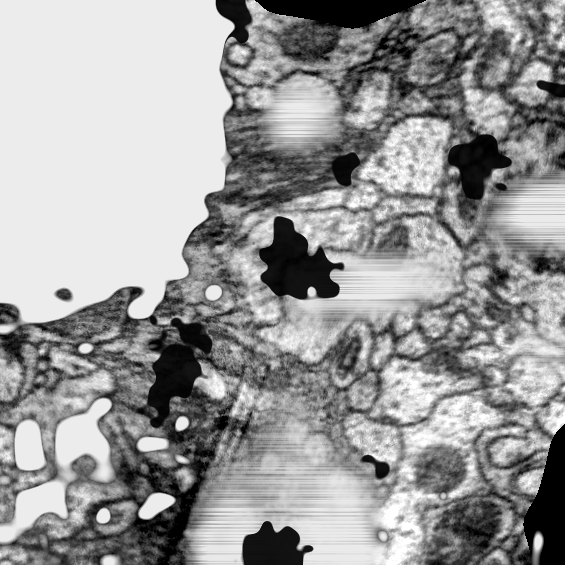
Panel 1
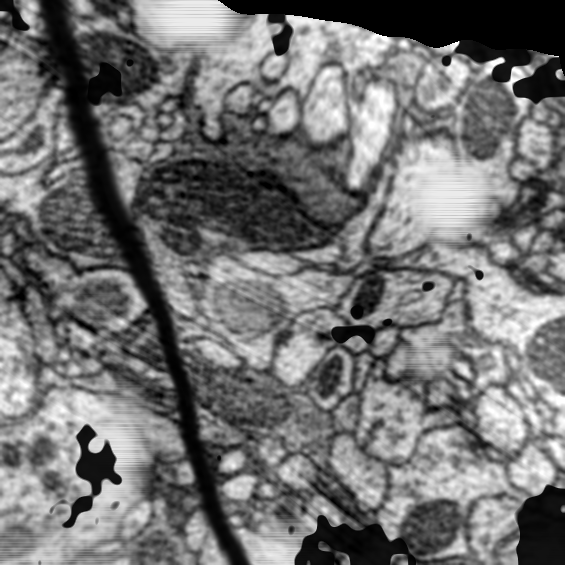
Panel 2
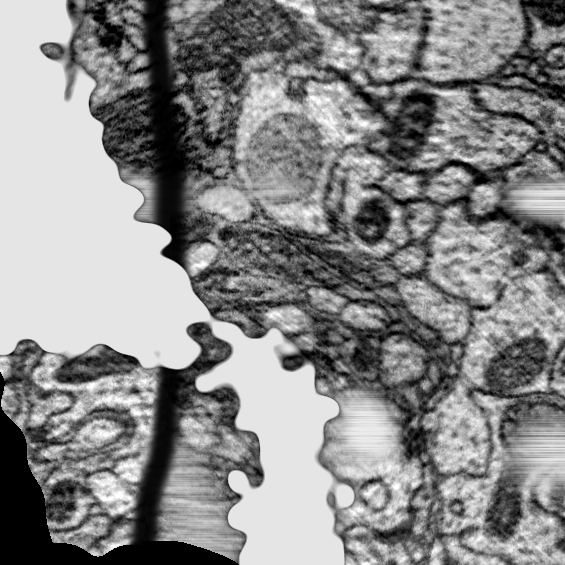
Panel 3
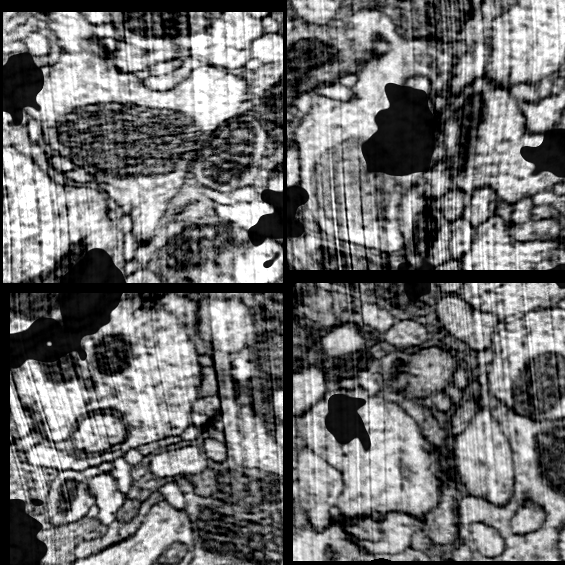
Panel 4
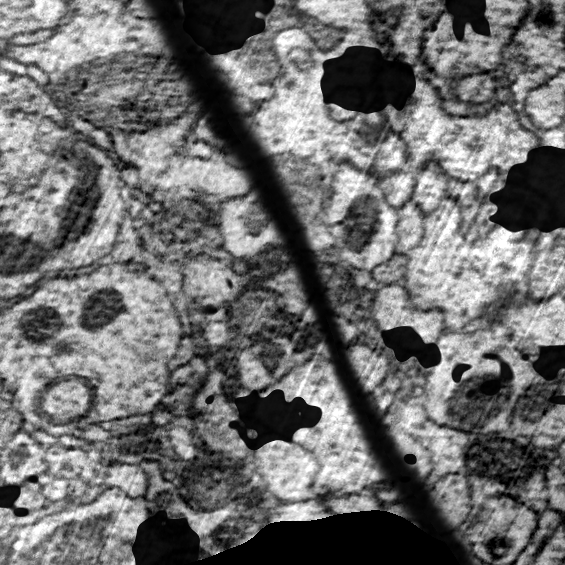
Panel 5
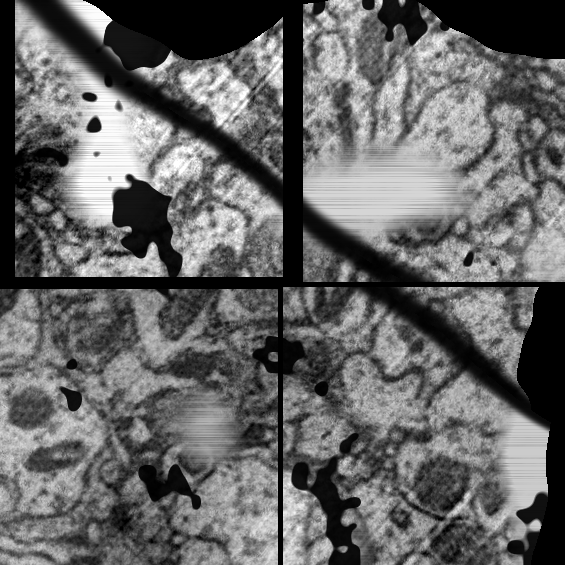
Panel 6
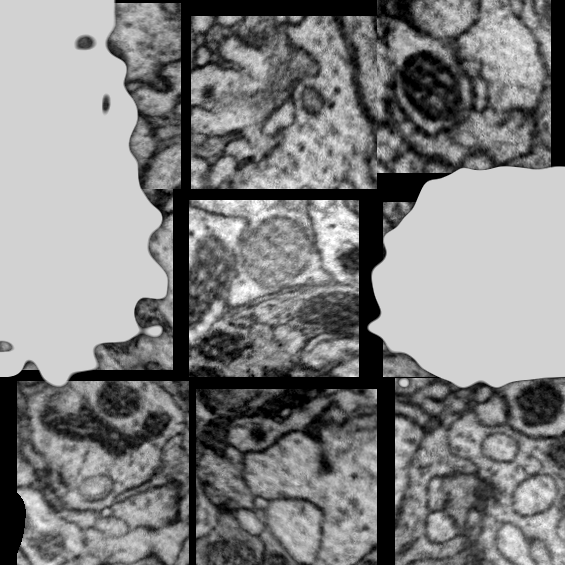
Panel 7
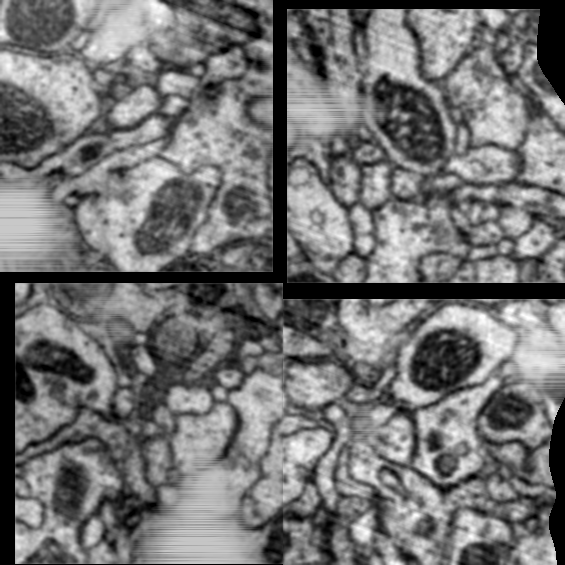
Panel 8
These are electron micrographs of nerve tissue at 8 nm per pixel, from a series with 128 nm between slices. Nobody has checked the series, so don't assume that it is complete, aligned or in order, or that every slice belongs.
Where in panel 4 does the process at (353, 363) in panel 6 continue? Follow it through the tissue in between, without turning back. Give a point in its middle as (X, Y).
(476, 328)

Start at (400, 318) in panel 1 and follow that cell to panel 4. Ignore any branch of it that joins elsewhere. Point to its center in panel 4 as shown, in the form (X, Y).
(483, 206)

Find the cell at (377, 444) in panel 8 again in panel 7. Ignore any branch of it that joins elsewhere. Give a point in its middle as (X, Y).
(493, 413)

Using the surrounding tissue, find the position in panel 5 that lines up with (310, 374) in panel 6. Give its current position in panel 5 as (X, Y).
(343, 300)

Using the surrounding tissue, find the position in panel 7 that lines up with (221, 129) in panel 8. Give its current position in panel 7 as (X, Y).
(279, 183)

